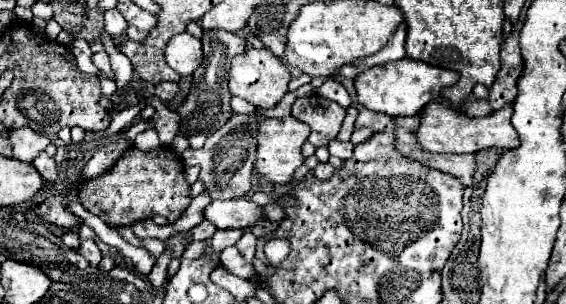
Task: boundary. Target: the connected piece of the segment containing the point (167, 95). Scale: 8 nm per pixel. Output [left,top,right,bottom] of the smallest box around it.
[156,83,178,103]

